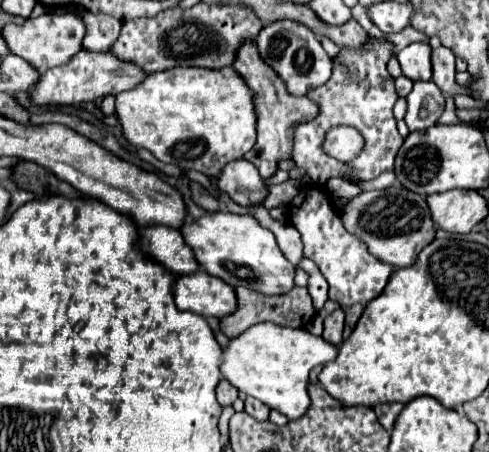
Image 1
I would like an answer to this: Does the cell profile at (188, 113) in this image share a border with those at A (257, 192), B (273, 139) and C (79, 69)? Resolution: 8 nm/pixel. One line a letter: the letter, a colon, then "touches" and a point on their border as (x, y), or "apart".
A: touches (227, 163)
B: touches (254, 108)
C: touches (133, 87)

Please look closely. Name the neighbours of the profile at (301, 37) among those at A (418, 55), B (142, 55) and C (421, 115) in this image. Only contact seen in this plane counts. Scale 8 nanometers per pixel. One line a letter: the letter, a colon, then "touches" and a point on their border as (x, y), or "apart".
A: apart
B: touches (258, 34)
C: apart

